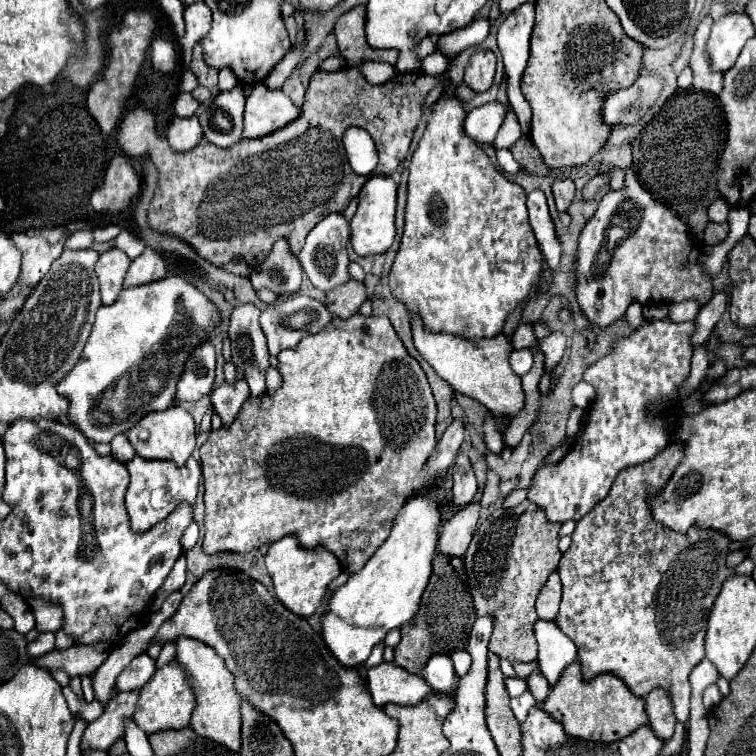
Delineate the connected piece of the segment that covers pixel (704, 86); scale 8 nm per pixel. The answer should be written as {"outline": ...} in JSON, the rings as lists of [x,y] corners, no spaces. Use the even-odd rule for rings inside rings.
{"outline":[[[704,16],[694,32],[694,50],[690,56],[690,68],[693,72],[693,88],[695,90],[718,94],[722,88],[722,74],[712,68],[710,58],[706,54],[710,28],[712,28],[712,18]]]}

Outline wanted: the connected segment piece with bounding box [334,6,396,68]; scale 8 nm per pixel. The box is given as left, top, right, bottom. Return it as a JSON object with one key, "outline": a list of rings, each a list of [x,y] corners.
{"outline":[[[356,6],[350,12],[346,12],[336,22],[334,34],[338,40],[340,56],[350,68],[358,68],[364,60],[386,62],[392,66],[396,64],[396,52],[368,48],[368,42],[364,40],[364,6]]]}

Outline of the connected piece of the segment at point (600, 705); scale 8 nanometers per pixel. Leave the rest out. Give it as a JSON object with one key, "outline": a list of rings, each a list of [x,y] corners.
{"outline":[[[576,662],[564,670],[560,684],[550,690],[542,710],[560,722],[568,736],[592,742],[622,740],[648,722],[644,720],[644,700],[636,700],[616,676],[596,676],[592,684],[584,684],[584,680],[580,680],[580,664]]]}

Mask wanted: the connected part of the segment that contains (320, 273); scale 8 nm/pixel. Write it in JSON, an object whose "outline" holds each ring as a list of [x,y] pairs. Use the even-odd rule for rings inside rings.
{"outline":[[[328,214],[310,234],[304,244],[304,248],[298,254],[298,262],[302,264],[304,272],[308,274],[310,282],[318,290],[332,290],[336,286],[342,286],[350,280],[348,264],[350,258],[346,254],[346,242],[348,242],[348,224],[342,214]],[[344,252],[344,260],[338,260],[338,256]]]}

